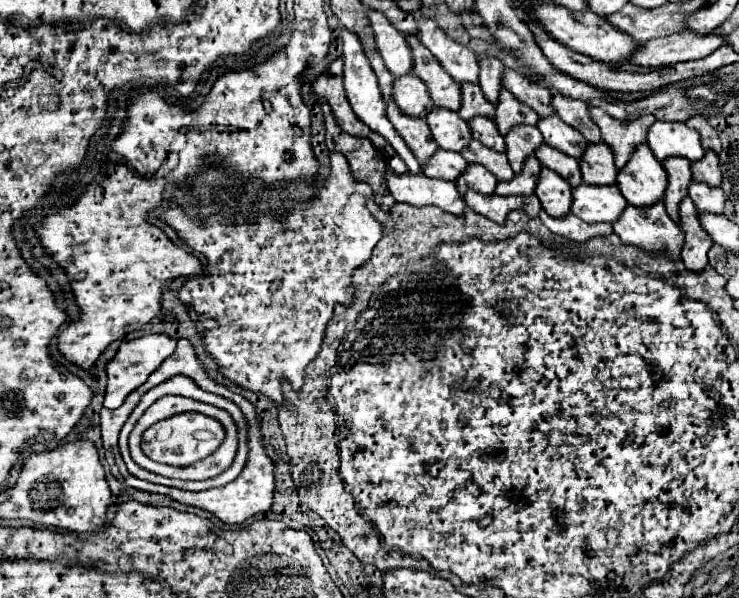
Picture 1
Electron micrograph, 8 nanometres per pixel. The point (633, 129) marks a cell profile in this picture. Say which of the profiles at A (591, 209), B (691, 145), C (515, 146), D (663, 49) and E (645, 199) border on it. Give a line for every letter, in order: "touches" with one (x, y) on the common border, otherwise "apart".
A: apart
B: touches (648, 132)
C: apart
D: apart
E: touches (632, 156)

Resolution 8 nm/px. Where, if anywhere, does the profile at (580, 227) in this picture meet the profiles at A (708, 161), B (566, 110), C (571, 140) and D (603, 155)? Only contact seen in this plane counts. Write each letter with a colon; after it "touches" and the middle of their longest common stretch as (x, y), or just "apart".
A: apart
B: apart
C: apart
D: apart

